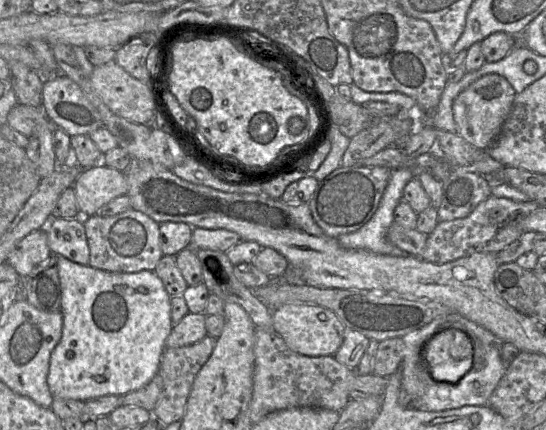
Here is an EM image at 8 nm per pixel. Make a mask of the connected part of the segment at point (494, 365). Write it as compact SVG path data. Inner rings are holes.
M460 314L441 315L427 325L401 338L404 343L404 357L401 363L401 387L412 397L412 407L417 410L444 411L466 405L484 406L488 403L508 366L501 358L501 347L504 341L481 325L462 317ZM452 323L459 323L466 328L466 335L474 346L472 369L454 384L435 381L422 361L423 346L428 343L434 334L450 328Z

